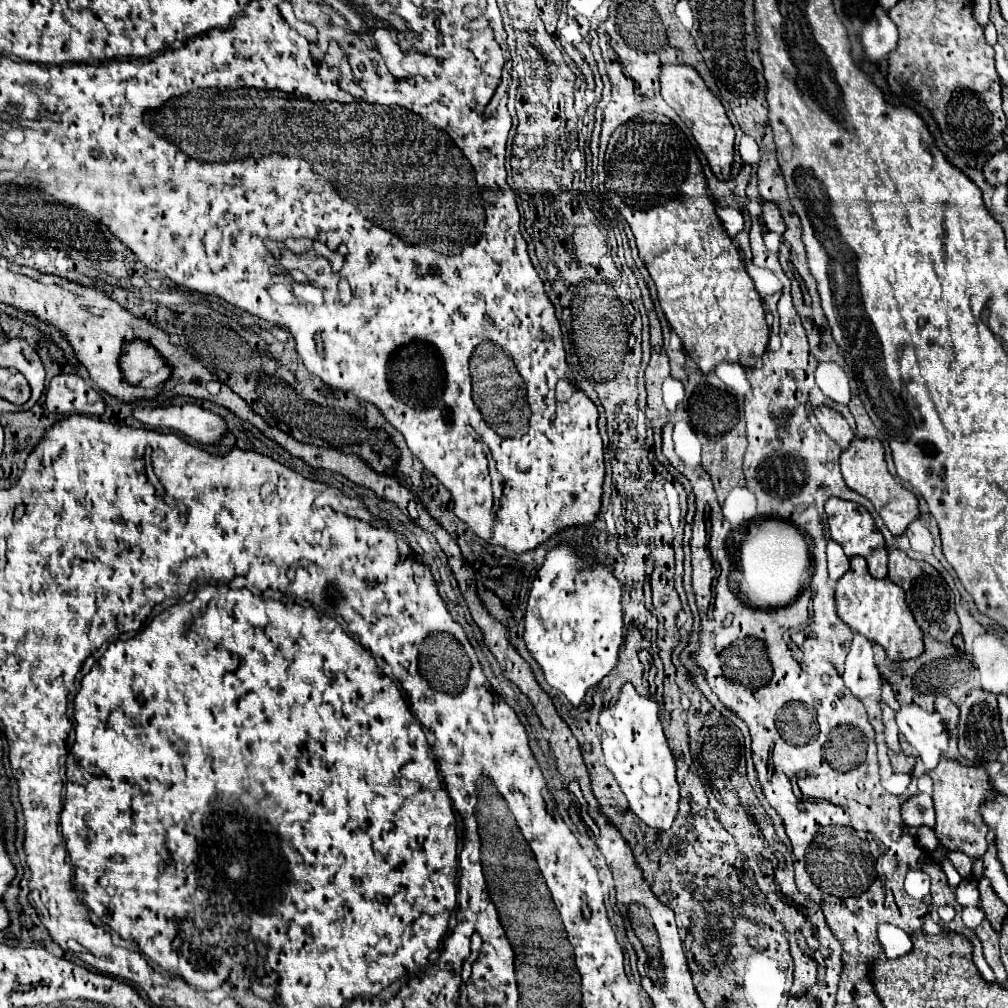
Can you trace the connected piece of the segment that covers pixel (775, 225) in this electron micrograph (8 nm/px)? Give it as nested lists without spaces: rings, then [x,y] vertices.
[[[764,202],[764,204],[762,204],[762,210],[764,210],[762,220],[766,222],[766,228],[768,228],[770,232],[776,232],[776,234],[782,236],[784,230],[786,230],[786,224],[784,224],[784,220],[782,220],[782,216],[780,216],[778,206],[772,204],[772,202]]]

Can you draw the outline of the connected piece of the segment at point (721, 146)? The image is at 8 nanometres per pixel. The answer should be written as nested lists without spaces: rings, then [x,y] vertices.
[[[670,64],[670,66],[662,68],[660,84],[662,84],[662,98],[666,100],[668,106],[672,106],[676,110],[676,114],[690,128],[690,132],[692,132],[694,140],[698,142],[702,154],[706,156],[714,176],[718,180],[728,180],[732,162],[734,162],[734,128],[726,116],[722,102],[706,88],[704,80],[690,66]]]

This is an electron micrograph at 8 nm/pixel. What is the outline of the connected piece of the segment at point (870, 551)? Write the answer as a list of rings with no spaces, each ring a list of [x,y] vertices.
[[[828,498],[824,504],[824,510],[828,514],[828,526],[830,526],[830,536],[834,542],[838,542],[846,556],[862,556],[868,562],[868,570],[874,578],[884,578],[886,576],[886,558],[888,558],[888,550],[884,544],[884,536],[878,532],[870,512],[850,500],[842,500],[842,498]]]

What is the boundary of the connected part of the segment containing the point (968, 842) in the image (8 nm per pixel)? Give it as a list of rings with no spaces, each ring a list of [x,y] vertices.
[[[942,758],[938,766],[928,772],[928,776],[934,782],[934,792],[932,792],[934,810],[936,810],[934,832],[940,844],[948,850],[960,850],[968,856],[974,856],[976,864],[973,864],[972,877],[980,880],[983,877],[982,854],[988,848],[988,842],[986,842],[988,826],[984,824],[978,812],[978,806],[984,802],[986,796],[992,794],[990,778],[982,766],[966,766],[952,758]]]

